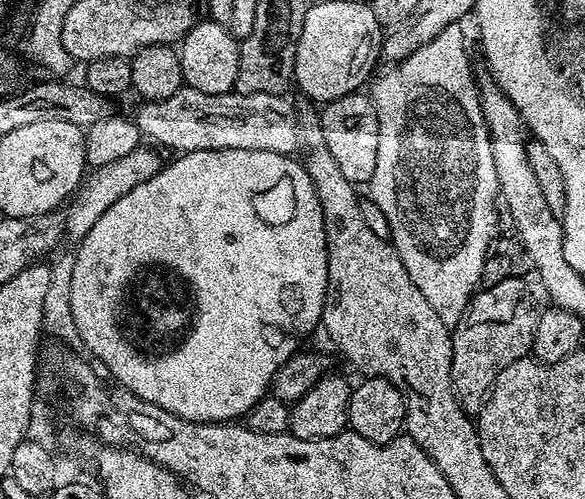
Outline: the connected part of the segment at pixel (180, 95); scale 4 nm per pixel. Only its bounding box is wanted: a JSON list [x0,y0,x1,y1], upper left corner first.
[135,85,298,156]

